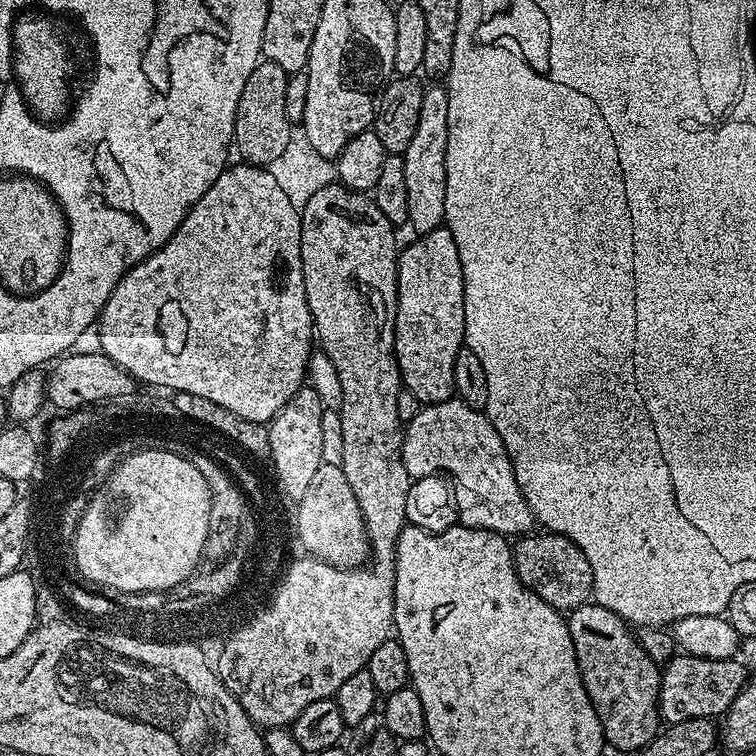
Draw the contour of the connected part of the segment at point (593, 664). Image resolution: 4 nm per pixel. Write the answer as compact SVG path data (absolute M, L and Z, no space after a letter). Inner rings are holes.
M589 602L572 609L567 613L566 619L568 621L568 629L570 630L570 638L574 642L574 654L578 662L578 670L582 682L586 686L586 694L590 698L590 702L594 706L594 710L598 714L598 718L602 722L602 730L604 731L604 742L609 749L617 748L620 752L636 752L647 749L649 742L651 742L656 733L661 731L662 721L660 718L660 673L661 669L650 658L650 654L646 654L646 650L642 650L637 633L624 621L618 614L614 614L610 610L606 610L598 603Z

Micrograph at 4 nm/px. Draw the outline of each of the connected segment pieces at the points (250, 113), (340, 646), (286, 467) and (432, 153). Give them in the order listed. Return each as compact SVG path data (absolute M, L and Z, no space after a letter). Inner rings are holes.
M261 59L254 74L250 74L246 81L242 98L238 98L234 137L234 148L240 151L241 161L257 166L272 166L289 151L294 132L294 125L286 118L286 82L289 75L282 70L282 66Z
M333 182L322 190L318 190L318 194L314 194L314 198L310 198L310 202L302 205L300 253L302 254L306 298L312 315L315 339L319 343L320 340L324 343L321 344L322 350L328 355L330 362L334 362L334 370L338 370L338 382L342 382L342 398L344 401L338 410L342 418L342 462L340 468L345 472L346 479L350 482L350 489L354 490L354 497L358 500L358 506L361 507L362 518L365 520L365 530L367 530L368 538L371 541L370 565L372 564L372 569L369 572L364 572L365 570L345 570L332 567L322 560L296 561L296 568L288 570L288 577L284 580L284 588L280 588L276 601L270 602L270 610L262 610L262 615L259 618L254 618L253 624L244 627L244 632L239 632L229 641L223 642L220 648L220 661L215 661L214 664L216 675L224 683L226 690L230 694L234 694L234 698L242 706L242 710L246 710L246 714L252 719L252 723L264 730L291 726L298 718L298 714L302 714L302 710L306 710L306 706L310 706L310 702L333 699L336 691L342 686L342 682L346 682L346 678L367 669L370 654L374 654L374 650L378 650L378 646L382 646L382 642L389 640L394 632L392 619L394 618L396 539L406 526L404 515L406 514L406 494L410 483L410 477L404 465L404 428L398 418L398 394L402 387L402 381L400 379L400 367L396 364L396 262L398 259L396 232L397 229L388 221L386 214L382 214L382 210L378 210L376 201L371 195L362 192L351 192L339 182Z
M305 386L297 390L294 398L278 410L278 414L267 425L270 438L270 451L275 453L277 468L280 468L280 479L284 488L292 496L303 491L304 485L312 480L313 473L324 462L322 458L322 414L325 406L322 398L311 388Z
M425 87L414 139L402 154L406 166L406 198L410 198L407 227L423 234L444 224L446 206L446 142L448 141L448 90Z

